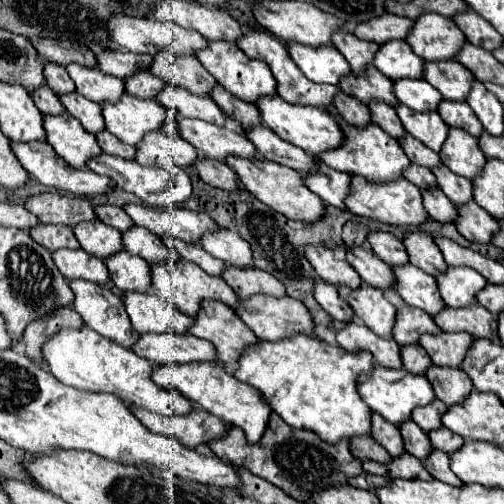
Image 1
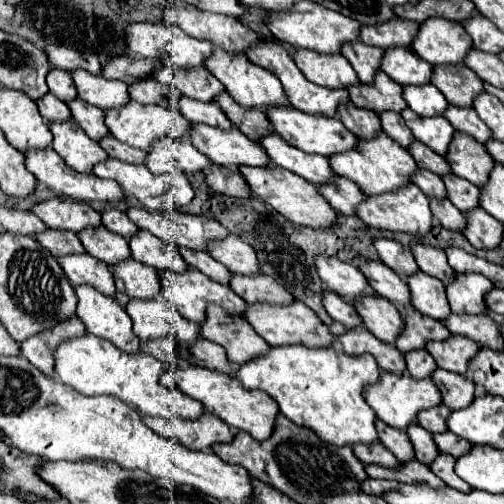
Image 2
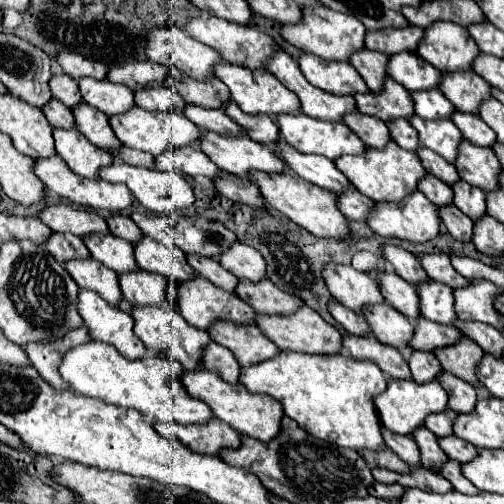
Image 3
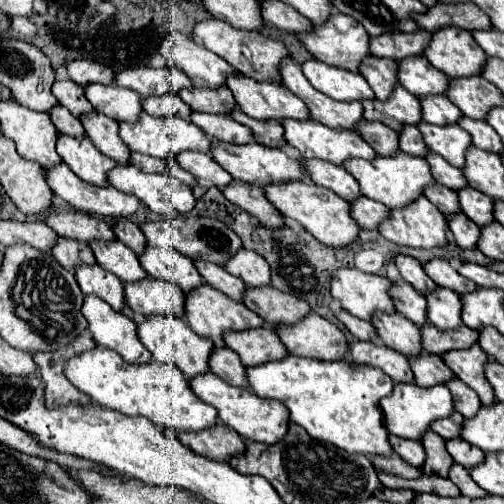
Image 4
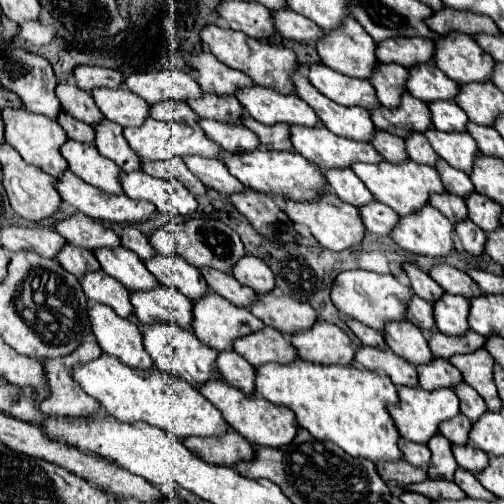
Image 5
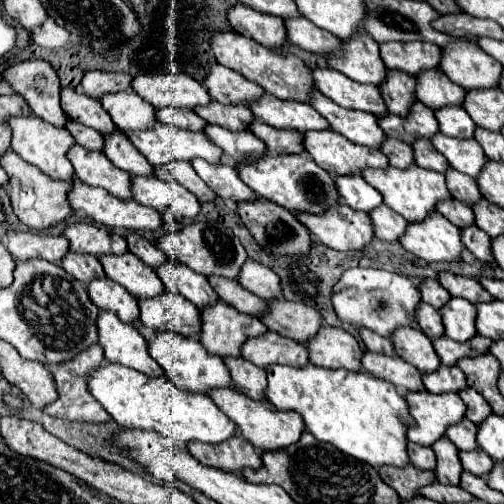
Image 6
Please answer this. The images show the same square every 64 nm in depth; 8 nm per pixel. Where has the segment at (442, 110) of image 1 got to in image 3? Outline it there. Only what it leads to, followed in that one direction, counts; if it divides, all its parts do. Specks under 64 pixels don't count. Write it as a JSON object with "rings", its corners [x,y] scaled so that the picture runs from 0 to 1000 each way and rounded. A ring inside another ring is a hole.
{"rings":[[[901,222],[897,242],[913,254],[913,262],[921,262],[925,278],[933,278],[937,286],[964,290],[964,294],[984,286],[984,262],[952,230],[937,230],[937,226],[921,226],[921,222]]]}

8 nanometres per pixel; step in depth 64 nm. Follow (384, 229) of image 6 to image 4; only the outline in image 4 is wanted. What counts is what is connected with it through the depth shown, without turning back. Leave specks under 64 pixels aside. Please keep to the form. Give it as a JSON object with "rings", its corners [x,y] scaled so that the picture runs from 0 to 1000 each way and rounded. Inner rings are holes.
{"rings":[[[718,389],[718,397],[706,397],[706,401],[694,401],[698,409],[698,429],[702,437],[710,437],[714,452],[722,456],[750,456],[750,448],[774,433],[774,417],[746,401],[746,397],[730,397]]]}

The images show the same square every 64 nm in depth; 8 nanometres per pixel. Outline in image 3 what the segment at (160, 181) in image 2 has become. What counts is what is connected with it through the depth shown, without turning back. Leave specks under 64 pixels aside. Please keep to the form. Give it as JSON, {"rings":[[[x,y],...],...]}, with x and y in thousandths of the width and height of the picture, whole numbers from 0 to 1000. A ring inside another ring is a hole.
{"rings":[[[226,321],[214,333],[198,337],[198,353],[222,365],[250,365],[254,377],[266,385],[266,393],[298,421],[325,425],[325,421],[345,421],[345,417],[365,417],[385,405],[385,381],[381,369],[369,361],[369,353],[353,341],[317,341],[317,337],[286,337],[270,333],[246,321]]]}

